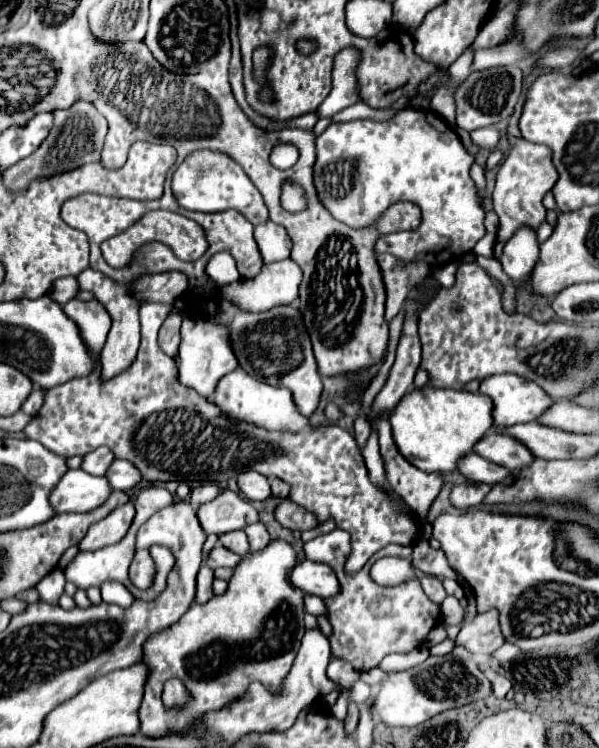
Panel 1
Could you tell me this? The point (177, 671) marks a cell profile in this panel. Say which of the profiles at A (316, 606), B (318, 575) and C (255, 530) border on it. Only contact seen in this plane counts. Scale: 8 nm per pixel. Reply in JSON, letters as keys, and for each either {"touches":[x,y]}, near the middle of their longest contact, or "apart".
{"A":{"touches":[304,603]},"B":{"touches":[291,580]},"C":{"touches":[261,549]}}

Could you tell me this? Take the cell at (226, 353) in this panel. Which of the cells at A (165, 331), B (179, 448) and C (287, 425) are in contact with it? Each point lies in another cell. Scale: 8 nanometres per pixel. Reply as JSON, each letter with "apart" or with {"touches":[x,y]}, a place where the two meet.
{"A":{"touches":[180,335]},"B":{"touches":[186,385]},"C":{"touches":[221,378]}}

